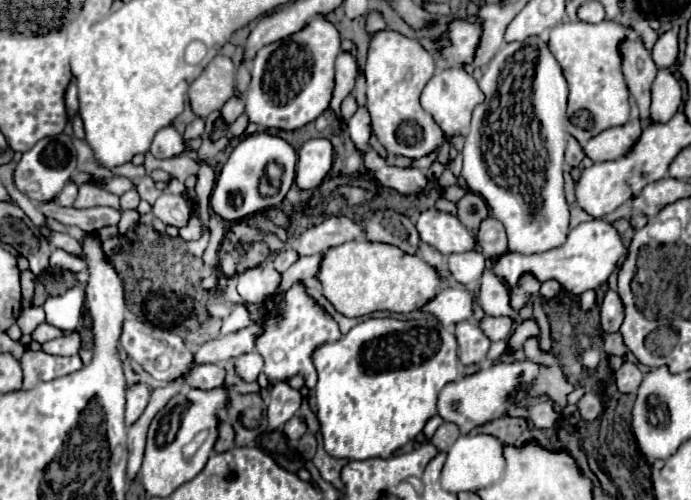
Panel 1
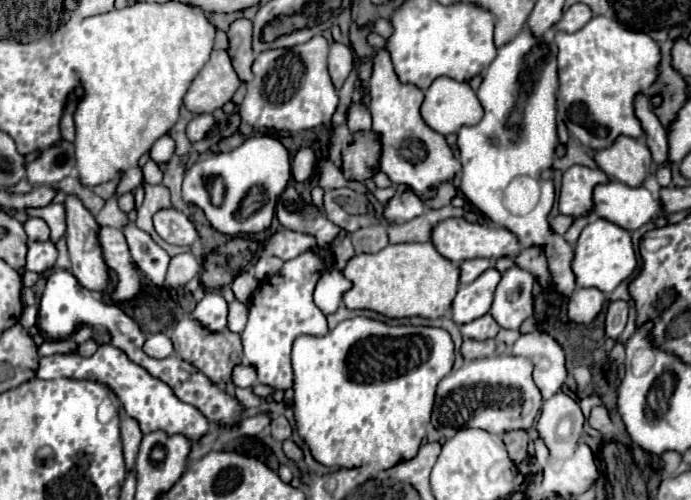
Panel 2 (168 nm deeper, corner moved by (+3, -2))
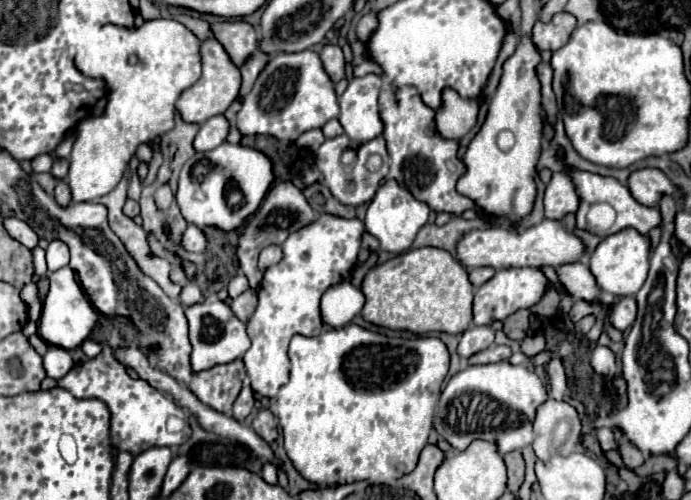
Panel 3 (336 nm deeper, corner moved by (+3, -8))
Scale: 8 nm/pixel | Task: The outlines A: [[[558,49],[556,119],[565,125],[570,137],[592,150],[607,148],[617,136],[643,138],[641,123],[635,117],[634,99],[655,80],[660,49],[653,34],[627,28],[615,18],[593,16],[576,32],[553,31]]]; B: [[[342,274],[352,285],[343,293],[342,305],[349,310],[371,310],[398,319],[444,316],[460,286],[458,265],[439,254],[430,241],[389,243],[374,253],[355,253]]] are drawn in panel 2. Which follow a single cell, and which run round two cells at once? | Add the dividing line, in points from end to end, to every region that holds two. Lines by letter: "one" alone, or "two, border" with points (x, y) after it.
A: one
B: one

